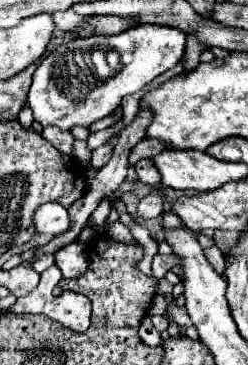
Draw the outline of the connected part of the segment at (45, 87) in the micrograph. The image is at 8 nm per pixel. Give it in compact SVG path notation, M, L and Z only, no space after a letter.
M137 25L119 35L91 35L77 37L69 43L61 43L49 55L45 55L33 73L33 85L27 97L27 105L41 127L59 127L61 131L71 131L73 127L89 127L91 123L105 119L121 103L125 95L141 91L161 73L173 69L185 53L185 33L175 27L165 25Z

